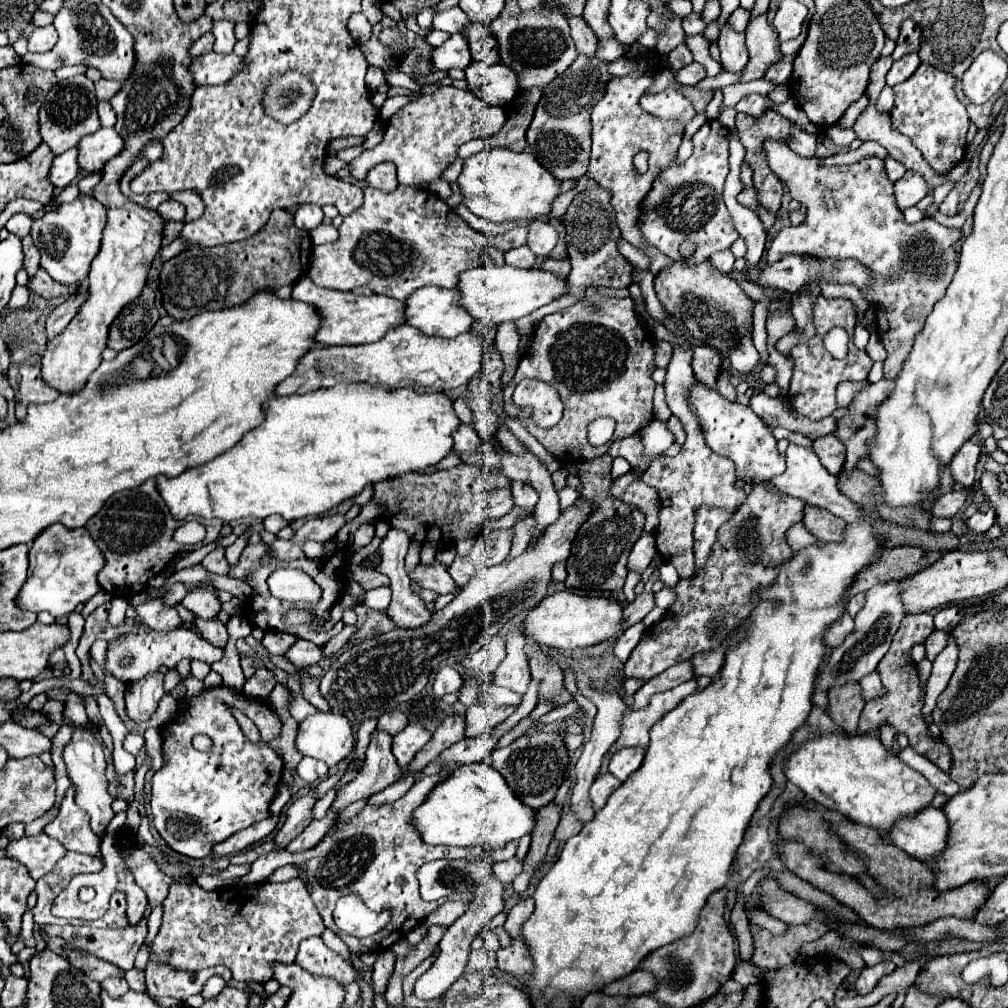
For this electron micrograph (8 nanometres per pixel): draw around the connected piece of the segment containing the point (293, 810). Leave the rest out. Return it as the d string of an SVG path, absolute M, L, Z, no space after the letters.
M308 792L306 796L294 800L290 804L290 808L286 810L286 820L282 824L282 828L278 830L274 842L278 846L278 852L286 850L286 846L298 836L302 834L302 830L312 822L312 806L314 806L316 798L312 792Z

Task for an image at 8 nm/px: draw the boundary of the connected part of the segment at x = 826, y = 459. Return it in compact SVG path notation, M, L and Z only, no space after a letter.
M832 434L814 440L812 450L816 452L816 456L820 458L822 466L824 466L830 474L836 474L836 470L840 470L840 466L844 466L846 450L844 450L842 442L836 440Z

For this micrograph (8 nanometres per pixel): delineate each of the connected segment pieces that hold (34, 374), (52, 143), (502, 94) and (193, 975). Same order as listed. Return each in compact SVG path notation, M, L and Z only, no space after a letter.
M10 366L8 370L8 382L16 392L16 418L24 420L26 418L26 408L28 404L44 404L44 402L54 402L60 392L52 390L40 376L38 366Z
M84 74L72 76L60 84L56 84L46 102L40 108L40 136L50 146L54 154L62 154L68 148L74 148L84 136L96 132L100 128L100 120L96 114L96 96L94 96L94 82Z
M470 62L466 68L466 82L468 90L492 106L510 104L520 90L516 72L504 64Z
M150 960L146 966L148 994L156 998L170 996L170 998L186 1000L192 994L200 994L204 982L210 976L222 976L224 980L230 980L230 970L226 966L214 966L198 972L176 971L154 960Z

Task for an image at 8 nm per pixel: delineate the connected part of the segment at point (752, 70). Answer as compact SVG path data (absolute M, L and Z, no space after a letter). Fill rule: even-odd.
M758 14L758 16L750 18L748 28L746 28L746 46L750 52L750 62L746 64L746 68L740 74L726 74L722 70L718 76L702 80L696 88L716 90L716 88L724 88L728 84L750 82L750 80L758 80L764 76L766 68L782 56L780 42L776 38L776 32L770 28L766 14Z

